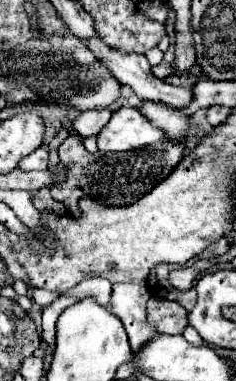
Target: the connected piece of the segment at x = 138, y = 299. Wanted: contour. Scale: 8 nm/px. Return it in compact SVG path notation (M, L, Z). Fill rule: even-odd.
M137 283L113 285L109 309L121 319L133 351L143 347L151 337L157 335L157 331L147 323L147 301L149 301L147 285Z

